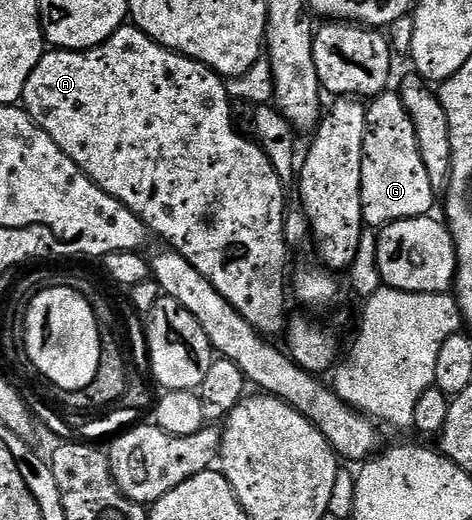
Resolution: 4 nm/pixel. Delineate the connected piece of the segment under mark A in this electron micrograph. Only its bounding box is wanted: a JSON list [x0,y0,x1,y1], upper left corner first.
[20,26,288,338]

